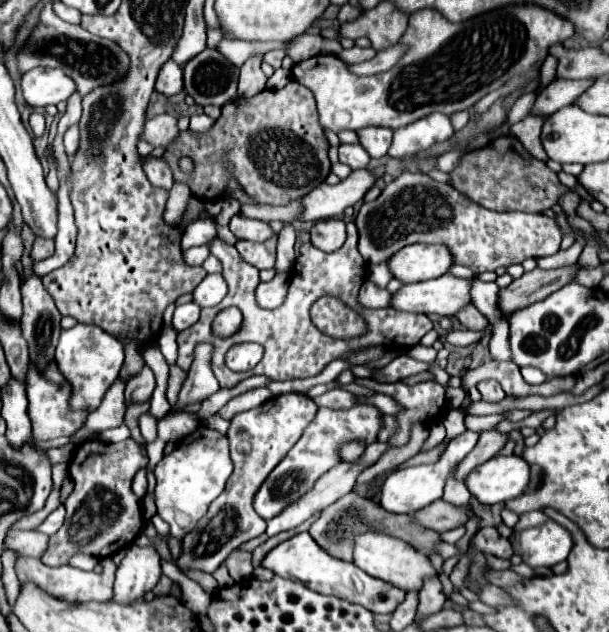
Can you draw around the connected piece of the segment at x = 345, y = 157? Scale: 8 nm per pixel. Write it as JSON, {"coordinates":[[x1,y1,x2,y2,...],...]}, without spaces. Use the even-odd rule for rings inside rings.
{"coordinates":[[341,144,339,160,343,164,347,164,351,170,361,170,361,168,367,168,371,156,359,144]]}

